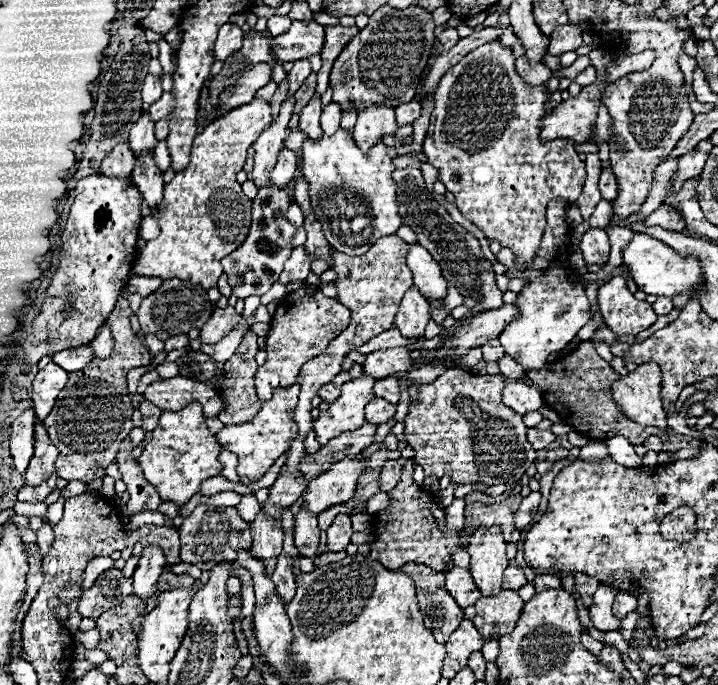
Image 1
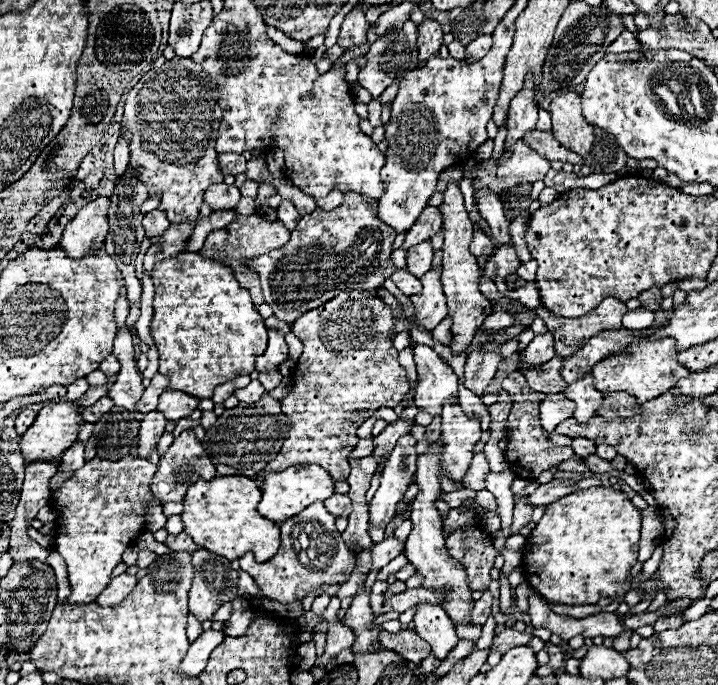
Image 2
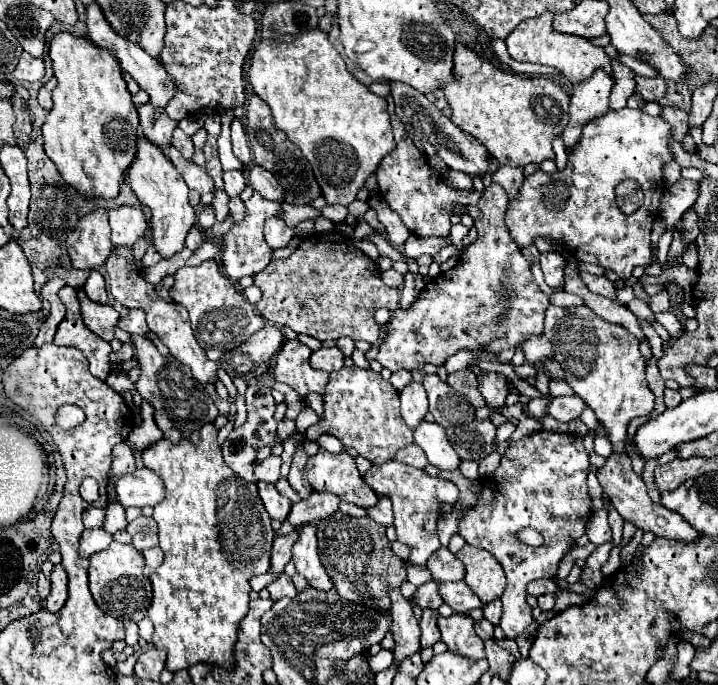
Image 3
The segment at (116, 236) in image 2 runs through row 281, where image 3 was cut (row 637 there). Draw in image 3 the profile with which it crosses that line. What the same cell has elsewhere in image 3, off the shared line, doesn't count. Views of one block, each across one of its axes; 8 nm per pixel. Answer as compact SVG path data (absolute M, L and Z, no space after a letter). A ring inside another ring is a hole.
M128 620L128 622L124 622L124 628L126 628L126 644L128 646L136 646L138 644L138 626L136 626L136 622L132 622L132 620Z

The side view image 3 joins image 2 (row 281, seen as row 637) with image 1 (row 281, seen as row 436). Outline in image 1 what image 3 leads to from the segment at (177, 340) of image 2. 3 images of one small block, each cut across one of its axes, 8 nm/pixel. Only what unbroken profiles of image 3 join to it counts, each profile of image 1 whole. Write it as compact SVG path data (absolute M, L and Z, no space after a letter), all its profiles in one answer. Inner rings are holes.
M254 98L250 104L230 110L226 116L210 122L194 136L188 168L178 172L164 188L166 208L160 214L162 230L158 238L148 240L140 250L140 262L134 264L138 276L190 280L202 284L204 290L216 286L222 276L220 260L244 242L252 222L252 200L242 194L236 174L248 158L248 146L270 122L270 104Z

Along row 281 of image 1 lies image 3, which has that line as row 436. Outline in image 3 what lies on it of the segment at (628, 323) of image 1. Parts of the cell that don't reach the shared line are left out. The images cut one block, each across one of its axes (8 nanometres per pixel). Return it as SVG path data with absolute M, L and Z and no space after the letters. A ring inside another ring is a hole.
M586 304L584 306L574 306L574 308L550 306L546 310L544 336L548 336L548 340L552 342L554 358L560 362L570 388L596 412L598 420L608 430L608 438L612 440L614 452L622 452L628 422L636 416L650 414L652 408L654 408L654 394L652 394L652 390L648 388L648 382L646 382L646 374L644 374L646 360L638 350L638 344L640 344L638 338L634 334L630 334L628 330L624 330L622 326L602 320Z

